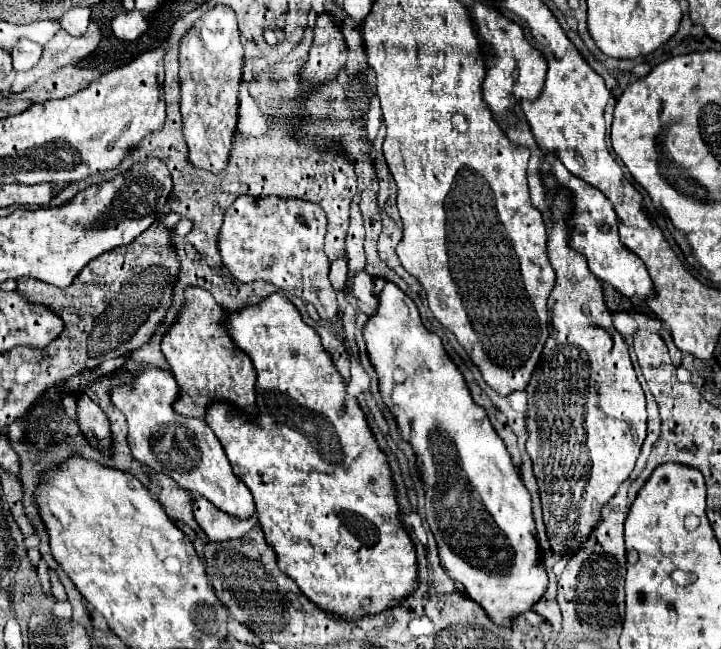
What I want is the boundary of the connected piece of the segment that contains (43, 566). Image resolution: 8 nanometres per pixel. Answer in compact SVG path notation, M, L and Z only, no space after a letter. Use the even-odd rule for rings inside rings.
M41 558L37 567L38 567L37 574L39 576L40 584L43 590L47 594L51 594L52 586L49 580L48 569L47 569L48 567L46 562Z

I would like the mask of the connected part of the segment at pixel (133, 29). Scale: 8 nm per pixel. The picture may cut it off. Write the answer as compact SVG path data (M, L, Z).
M139 10L123 12L113 18L111 26L113 26L113 34L119 40L135 40L147 30L147 18Z

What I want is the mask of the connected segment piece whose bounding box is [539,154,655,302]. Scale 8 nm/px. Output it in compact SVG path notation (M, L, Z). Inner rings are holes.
M545 154L539 168L543 172L543 182L545 182L545 186L549 188L551 194L555 194L557 184L563 184L565 188L571 188L575 210L573 210L573 218L569 220L569 224L573 226L569 244L571 244L573 250L577 250L579 254L583 254L587 258L589 270L599 280L611 284L625 298L639 296L645 302L647 298L655 296L655 286L653 286L653 282L647 274L647 268L645 268L643 260L639 260L639 256L635 256L619 240L617 214L615 214L611 202L607 202L605 196L597 188L593 188L593 186L585 184L583 180L579 180L577 176L573 176L563 164L559 164L559 160L553 154Z

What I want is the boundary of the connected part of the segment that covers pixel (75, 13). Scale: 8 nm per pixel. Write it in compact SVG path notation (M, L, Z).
M71 8L69 12L65 12L65 16L61 18L61 26L71 32L73 36L79 36L87 30L89 24L89 8Z

